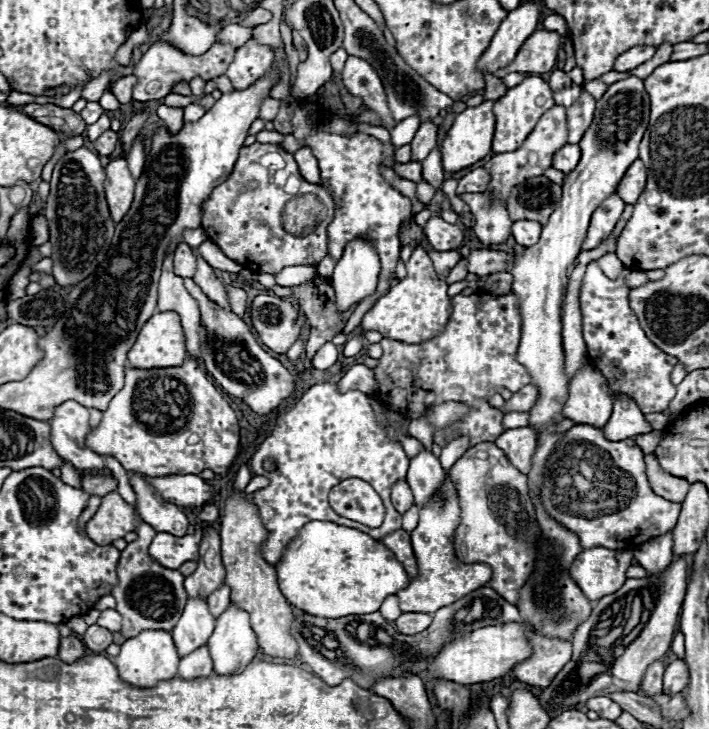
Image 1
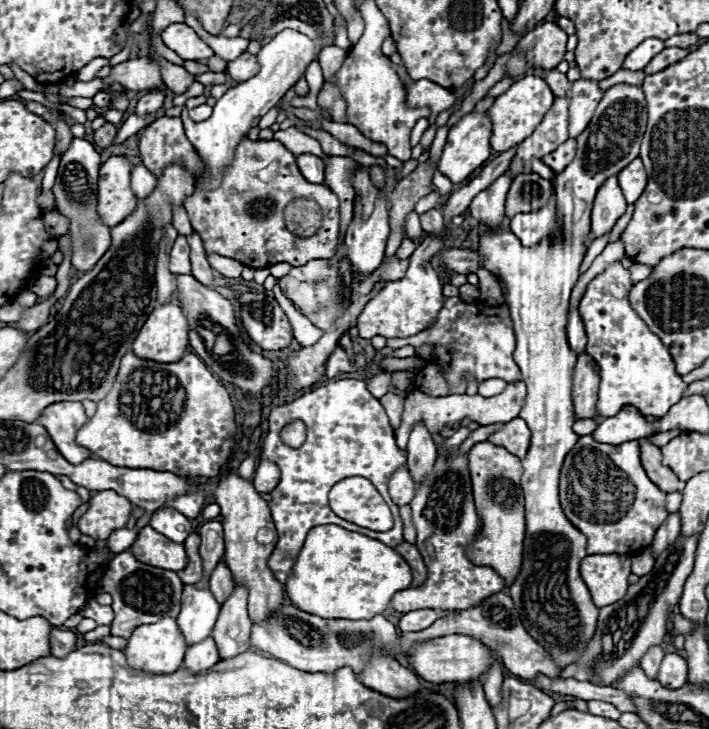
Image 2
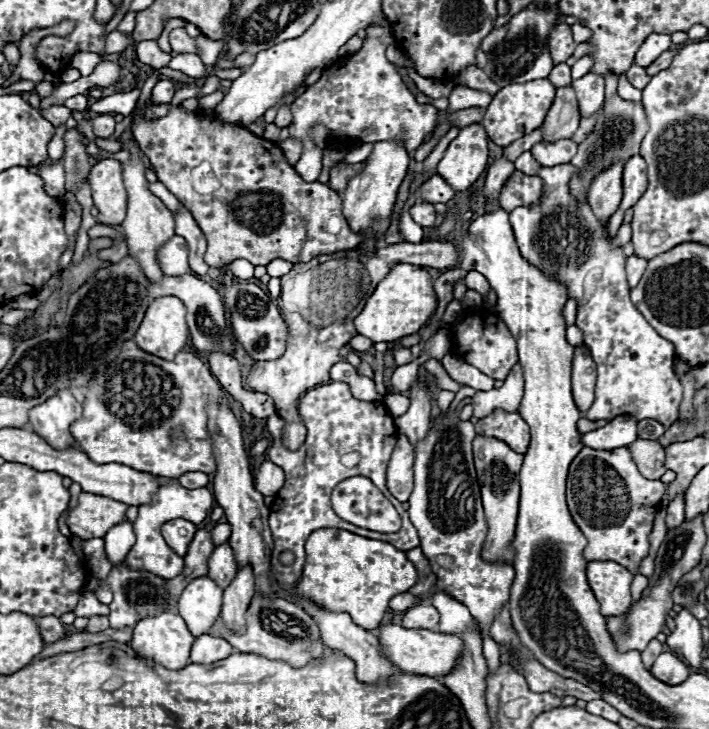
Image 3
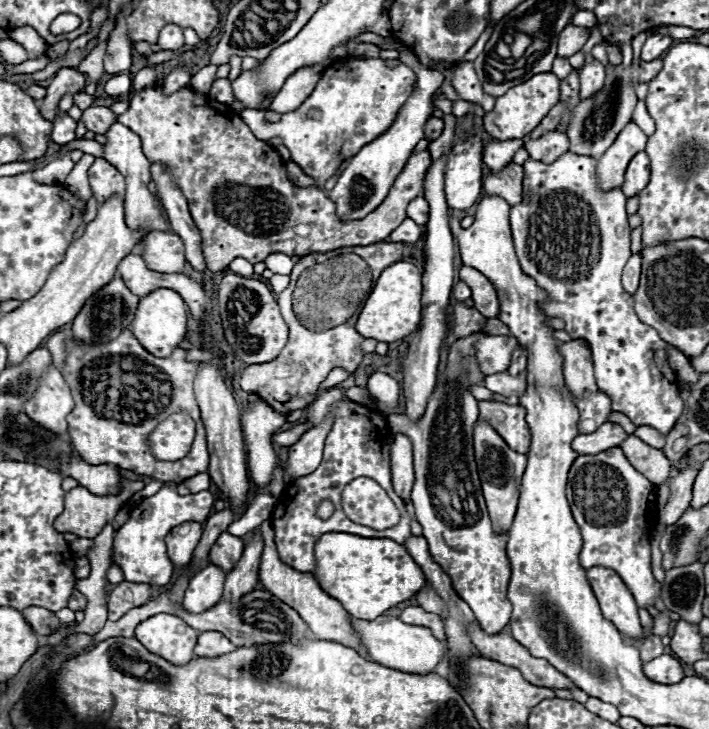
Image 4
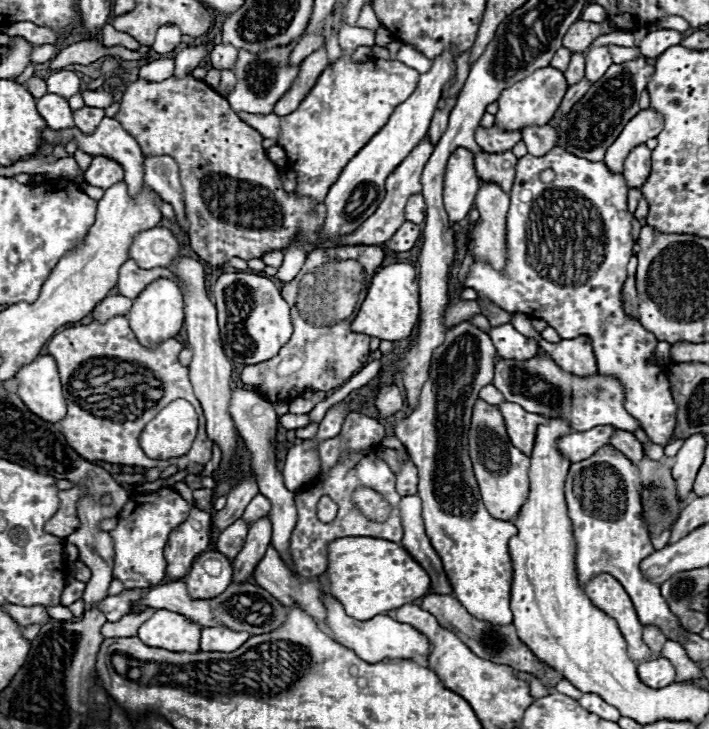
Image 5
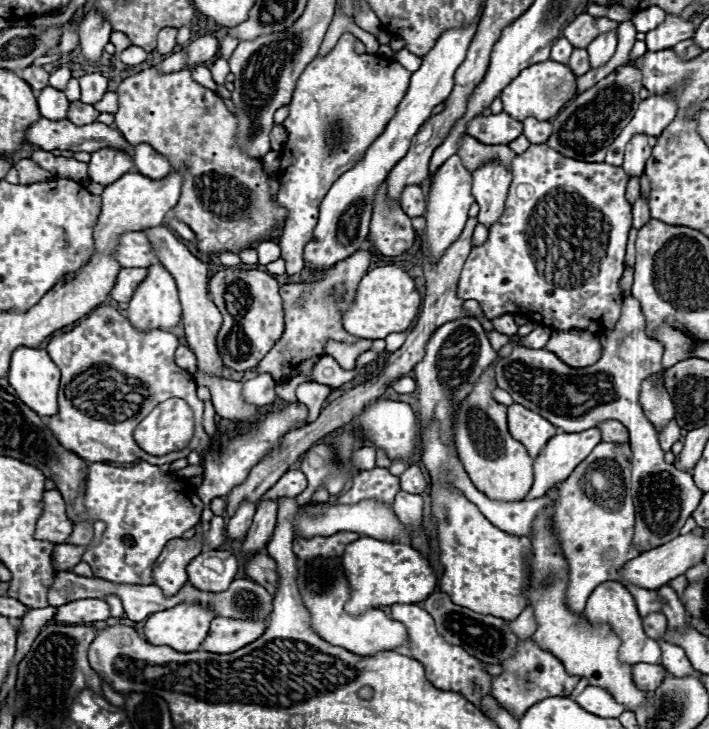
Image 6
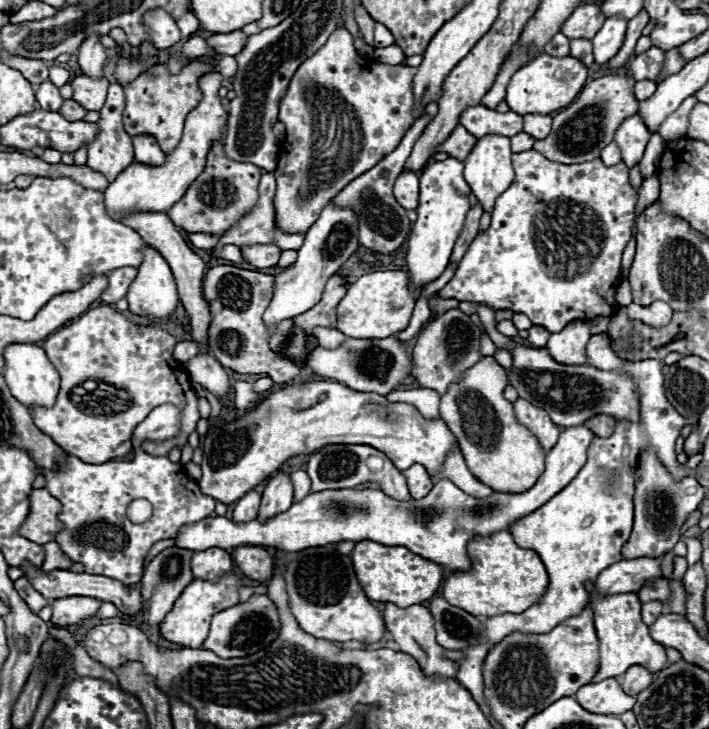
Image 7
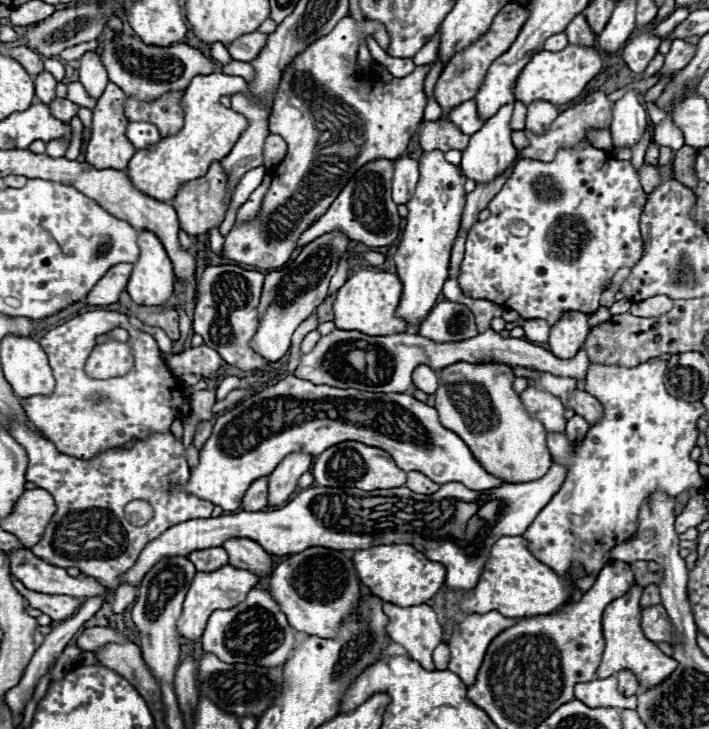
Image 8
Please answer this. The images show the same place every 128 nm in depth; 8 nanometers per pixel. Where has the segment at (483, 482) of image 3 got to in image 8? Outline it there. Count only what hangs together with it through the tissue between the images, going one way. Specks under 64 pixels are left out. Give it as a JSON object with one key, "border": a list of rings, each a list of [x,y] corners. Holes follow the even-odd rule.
{"border":[[[456,362],[438,372],[438,390],[434,392],[434,406],[440,414],[440,422],[456,432],[472,450],[474,458],[496,478],[508,480],[508,482],[532,482],[536,478],[542,478],[550,466],[552,458],[546,448],[546,430],[544,424],[528,414],[524,404],[520,402],[518,392],[514,390],[514,372],[512,368],[503,364],[470,362]]]}

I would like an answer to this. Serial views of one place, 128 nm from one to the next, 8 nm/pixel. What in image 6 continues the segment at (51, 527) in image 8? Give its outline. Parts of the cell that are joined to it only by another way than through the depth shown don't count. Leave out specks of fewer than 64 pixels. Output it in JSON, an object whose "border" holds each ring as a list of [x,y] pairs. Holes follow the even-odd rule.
{"border":[[[140,460],[132,468],[116,468],[104,462],[94,462],[86,470],[86,484],[84,484],[84,508],[86,518],[70,518],[74,522],[74,530],[66,540],[72,546],[84,546],[82,562],[90,564],[94,576],[118,582],[118,584],[152,584],[152,566],[160,556],[162,548],[168,540],[180,538],[186,530],[194,528],[200,522],[200,514],[206,504],[192,492],[192,486],[184,478],[172,478],[168,472],[162,472],[160,466],[148,464]],[[102,520],[106,530],[96,546],[92,546],[94,538],[94,522]]]}

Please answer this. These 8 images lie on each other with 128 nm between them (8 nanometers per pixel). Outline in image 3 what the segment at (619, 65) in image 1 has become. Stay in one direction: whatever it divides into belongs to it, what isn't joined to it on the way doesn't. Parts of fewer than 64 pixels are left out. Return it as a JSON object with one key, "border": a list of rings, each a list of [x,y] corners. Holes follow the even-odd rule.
{"border":[[[650,34],[644,42],[642,42],[642,46],[638,48],[638,52],[636,52],[636,64],[640,64],[640,66],[650,66],[662,52],[666,52],[666,50],[670,50],[670,46],[672,46],[672,42],[670,42],[670,36],[668,34]]]}

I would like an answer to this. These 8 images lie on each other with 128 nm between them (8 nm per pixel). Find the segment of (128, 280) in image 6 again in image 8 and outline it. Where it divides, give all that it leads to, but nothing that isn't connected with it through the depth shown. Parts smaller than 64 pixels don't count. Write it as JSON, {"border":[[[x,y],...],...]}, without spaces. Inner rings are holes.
{"border":[[[122,262],[122,264],[112,266],[112,268],[98,280],[98,284],[88,292],[86,302],[88,302],[88,304],[94,304],[94,306],[118,302],[118,296],[120,296],[120,292],[126,288],[130,274],[132,274],[132,264],[128,264],[128,262]]]}

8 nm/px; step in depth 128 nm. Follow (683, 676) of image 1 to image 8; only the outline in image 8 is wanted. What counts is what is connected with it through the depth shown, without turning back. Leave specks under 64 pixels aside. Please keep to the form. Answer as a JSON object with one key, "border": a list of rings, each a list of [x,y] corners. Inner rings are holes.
{"border":[[[630,670],[618,672],[616,678],[618,678],[618,692],[620,692],[620,694],[632,696],[632,694],[638,692],[638,688],[640,688],[640,686],[638,686],[638,680],[636,680],[636,676],[634,676]]]}

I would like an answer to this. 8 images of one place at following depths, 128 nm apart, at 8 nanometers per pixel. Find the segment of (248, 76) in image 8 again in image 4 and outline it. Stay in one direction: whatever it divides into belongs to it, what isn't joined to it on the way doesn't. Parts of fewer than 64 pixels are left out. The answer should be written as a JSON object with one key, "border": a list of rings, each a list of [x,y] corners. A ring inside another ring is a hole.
{"border":[[[228,78],[214,80],[212,90],[210,90],[210,98],[216,98],[218,102],[224,102],[224,104],[232,104],[232,100],[234,100],[234,94],[232,94],[232,82],[230,82]]]}

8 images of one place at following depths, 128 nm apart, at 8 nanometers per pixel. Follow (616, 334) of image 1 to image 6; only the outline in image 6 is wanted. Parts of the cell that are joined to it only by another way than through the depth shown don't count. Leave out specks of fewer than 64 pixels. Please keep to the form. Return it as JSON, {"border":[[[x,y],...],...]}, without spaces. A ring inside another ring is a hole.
{"border":[[[532,144],[524,154],[514,156],[512,174],[514,180],[500,220],[490,226],[488,240],[474,246],[466,258],[458,282],[458,298],[478,300],[488,320],[502,314],[524,314],[552,330],[582,328],[604,334],[616,324],[622,306],[618,282],[624,272],[628,230],[632,228],[632,204],[624,196],[626,172],[604,162],[564,158],[544,144]],[[650,380],[642,382],[642,392],[640,392],[640,404],[648,420],[654,424],[656,430],[662,430],[664,424],[668,424],[674,418],[674,406],[668,398],[666,388],[656,388],[652,386]]]}

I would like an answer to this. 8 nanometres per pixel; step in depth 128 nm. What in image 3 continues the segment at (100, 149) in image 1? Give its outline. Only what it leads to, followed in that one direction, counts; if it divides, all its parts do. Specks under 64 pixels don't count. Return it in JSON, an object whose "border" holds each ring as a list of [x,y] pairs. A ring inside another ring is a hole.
{"border":[[[98,114],[92,118],[92,130],[98,138],[108,138],[114,132],[114,126],[116,122],[114,122],[114,116],[110,114]]]}

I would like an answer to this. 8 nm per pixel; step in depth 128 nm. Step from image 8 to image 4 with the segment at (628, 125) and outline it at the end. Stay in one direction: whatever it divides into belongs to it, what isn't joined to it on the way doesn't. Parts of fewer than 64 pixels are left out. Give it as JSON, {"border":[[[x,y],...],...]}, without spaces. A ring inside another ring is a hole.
{"border":[[[642,150],[628,164],[626,178],[624,178],[624,184],[622,184],[622,190],[624,190],[626,198],[636,196],[648,184],[648,178],[650,178],[650,158]]]}

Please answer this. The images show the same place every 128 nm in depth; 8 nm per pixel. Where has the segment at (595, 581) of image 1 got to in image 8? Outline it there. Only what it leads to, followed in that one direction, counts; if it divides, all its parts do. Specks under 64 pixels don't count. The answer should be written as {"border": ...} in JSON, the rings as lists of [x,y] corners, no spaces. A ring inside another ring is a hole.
{"border":[[[632,584],[626,596],[616,598],[614,602],[610,602],[606,606],[604,620],[602,620],[606,650],[604,650],[602,662],[598,666],[598,676],[608,678],[620,670],[632,670],[632,674],[640,682],[640,688],[642,688],[640,692],[646,692],[646,690],[660,686],[678,668],[678,662],[674,658],[666,656],[662,650],[658,650],[656,644],[650,642],[642,634],[642,630],[640,630],[640,594],[642,594],[642,588],[638,584]]]}

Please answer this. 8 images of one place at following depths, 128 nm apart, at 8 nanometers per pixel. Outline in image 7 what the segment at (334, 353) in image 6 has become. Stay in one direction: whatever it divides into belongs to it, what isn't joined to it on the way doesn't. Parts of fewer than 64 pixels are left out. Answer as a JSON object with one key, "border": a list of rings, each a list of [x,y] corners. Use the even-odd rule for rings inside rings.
{"border":[[[318,326],[318,328],[310,330],[310,332],[312,332],[312,336],[318,338],[320,346],[328,346],[328,348],[340,346],[340,342],[344,340],[344,334],[340,334],[340,330],[336,330],[336,328],[324,328],[324,326]]]}

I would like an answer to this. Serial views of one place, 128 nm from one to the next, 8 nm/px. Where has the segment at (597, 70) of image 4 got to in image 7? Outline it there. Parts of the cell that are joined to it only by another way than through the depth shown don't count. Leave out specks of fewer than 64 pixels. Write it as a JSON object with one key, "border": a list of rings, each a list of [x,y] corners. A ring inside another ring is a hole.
{"border":[[[612,16],[604,22],[600,32],[592,38],[594,58],[598,64],[606,64],[610,58],[618,54],[626,36],[626,28],[628,28],[628,20],[622,16]]]}

